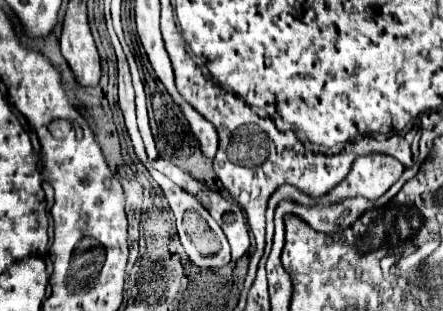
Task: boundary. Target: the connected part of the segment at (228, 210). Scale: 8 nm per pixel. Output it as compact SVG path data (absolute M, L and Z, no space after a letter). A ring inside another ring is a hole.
M130 64L130 70L132 70L132 80L134 80L134 90L136 90L136 114L138 114L138 128L140 128L140 136L142 136L142 140L144 140L144 144L146 144L146 154L148 154L148 160L152 162L152 166L156 168L156 170L160 170L162 174L166 174L174 184L178 184L182 190L186 190L188 194L192 194L208 212L210 212L210 216L220 224L220 228L224 230L224 234L226 234L226 238L228 238L228 242L230 242L230 248L232 248L232 260L238 260L238 258L242 258L246 252L248 252L248 246L250 246L250 240L248 240L248 226L246 226L246 220L244 220L244 214L242 214L242 210L240 210L240 206L236 204L236 202L230 202L230 200L224 200L222 196L220 196L220 192L216 192L216 190L210 190L206 184L200 184L198 180L192 180L190 176L188 176L188 172L184 172L182 168L176 168L176 164L172 164L172 162L168 162L168 160L164 160L164 158L160 158L158 156L158 150L156 150L156 146L154 146L154 136L152 136L152 132L150 132L150 124L148 124L148 110L146 110L146 96L144 96L144 84L142 84L142 80L140 80L140 74L138 74L138 68L136 66L132 66Z

